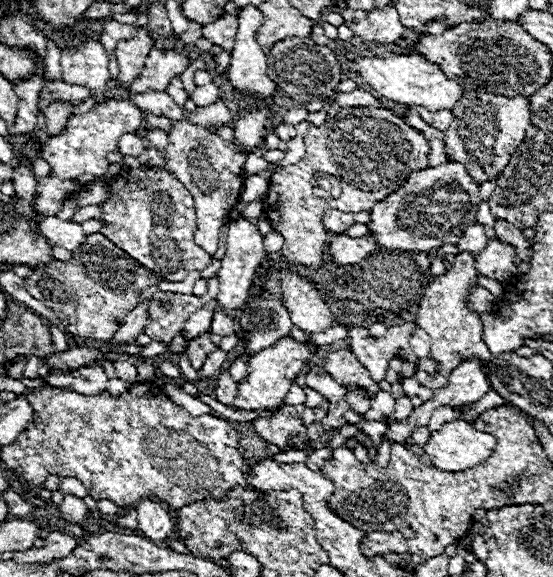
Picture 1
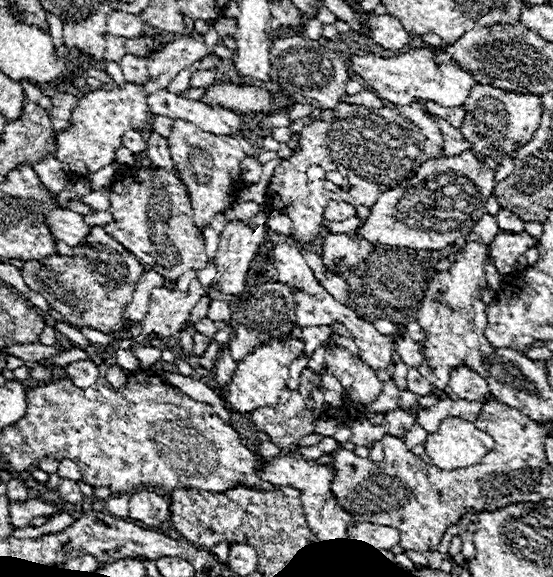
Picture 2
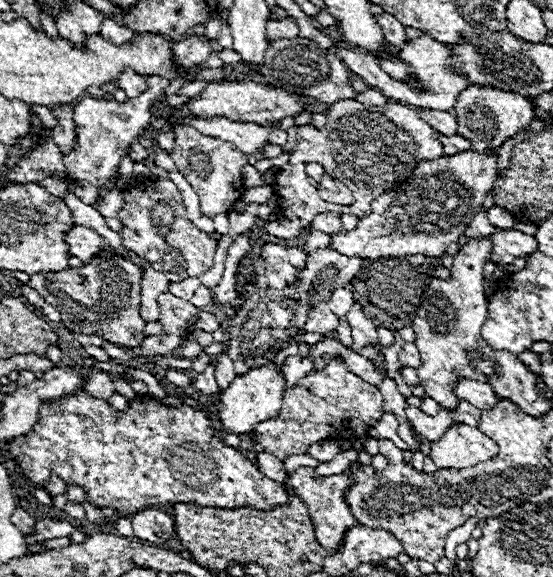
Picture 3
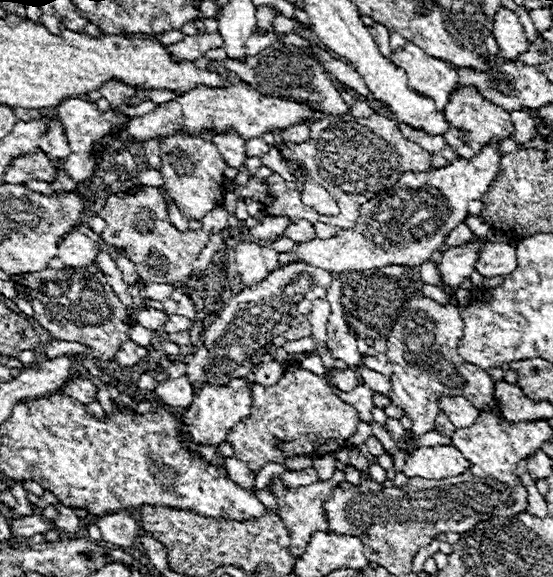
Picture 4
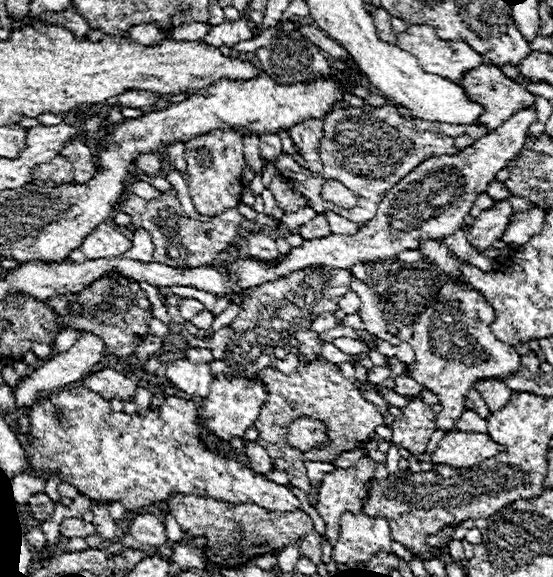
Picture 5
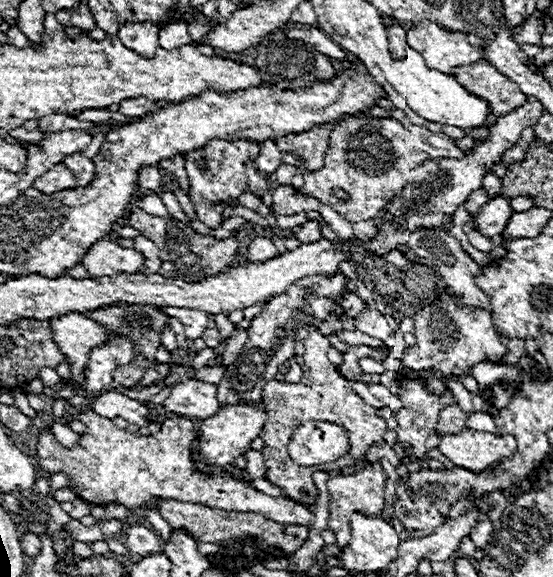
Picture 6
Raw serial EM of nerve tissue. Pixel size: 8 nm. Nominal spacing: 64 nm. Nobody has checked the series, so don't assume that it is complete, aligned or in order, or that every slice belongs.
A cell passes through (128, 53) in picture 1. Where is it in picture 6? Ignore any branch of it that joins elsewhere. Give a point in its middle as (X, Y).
(133, 108)

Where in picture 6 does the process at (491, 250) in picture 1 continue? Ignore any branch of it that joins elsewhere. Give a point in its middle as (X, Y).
(524, 225)

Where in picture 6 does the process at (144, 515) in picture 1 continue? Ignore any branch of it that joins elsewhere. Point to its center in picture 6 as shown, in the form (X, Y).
(141, 540)

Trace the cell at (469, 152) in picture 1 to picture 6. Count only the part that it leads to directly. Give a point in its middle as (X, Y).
(483, 81)

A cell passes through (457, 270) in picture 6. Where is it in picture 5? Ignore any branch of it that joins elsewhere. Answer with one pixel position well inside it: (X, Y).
(435, 250)

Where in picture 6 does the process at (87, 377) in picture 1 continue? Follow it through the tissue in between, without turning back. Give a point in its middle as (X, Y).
(113, 404)

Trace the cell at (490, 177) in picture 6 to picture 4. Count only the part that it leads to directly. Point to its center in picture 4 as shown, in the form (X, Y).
(480, 230)

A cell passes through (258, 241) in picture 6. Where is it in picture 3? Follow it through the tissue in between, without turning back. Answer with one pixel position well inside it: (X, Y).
(277, 267)

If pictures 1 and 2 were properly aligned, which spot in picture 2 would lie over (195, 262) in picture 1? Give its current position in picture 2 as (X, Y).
(190, 257)

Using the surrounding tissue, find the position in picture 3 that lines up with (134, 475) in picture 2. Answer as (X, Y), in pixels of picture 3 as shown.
(138, 492)

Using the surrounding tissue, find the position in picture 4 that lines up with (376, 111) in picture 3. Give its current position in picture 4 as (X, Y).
(360, 121)

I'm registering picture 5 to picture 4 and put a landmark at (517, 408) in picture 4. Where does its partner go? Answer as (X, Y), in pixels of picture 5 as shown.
(549, 386)

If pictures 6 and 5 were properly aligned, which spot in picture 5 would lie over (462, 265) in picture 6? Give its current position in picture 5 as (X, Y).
(466, 267)

